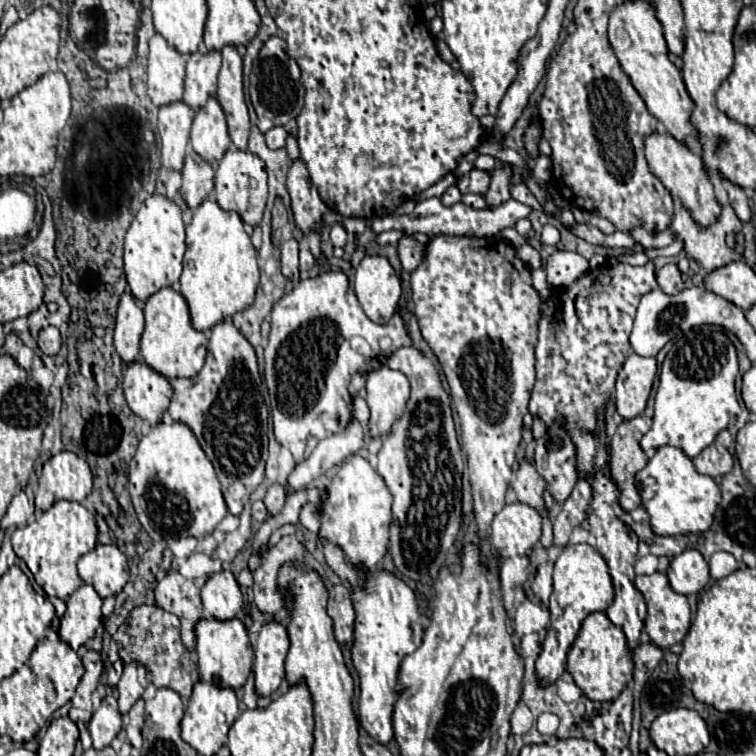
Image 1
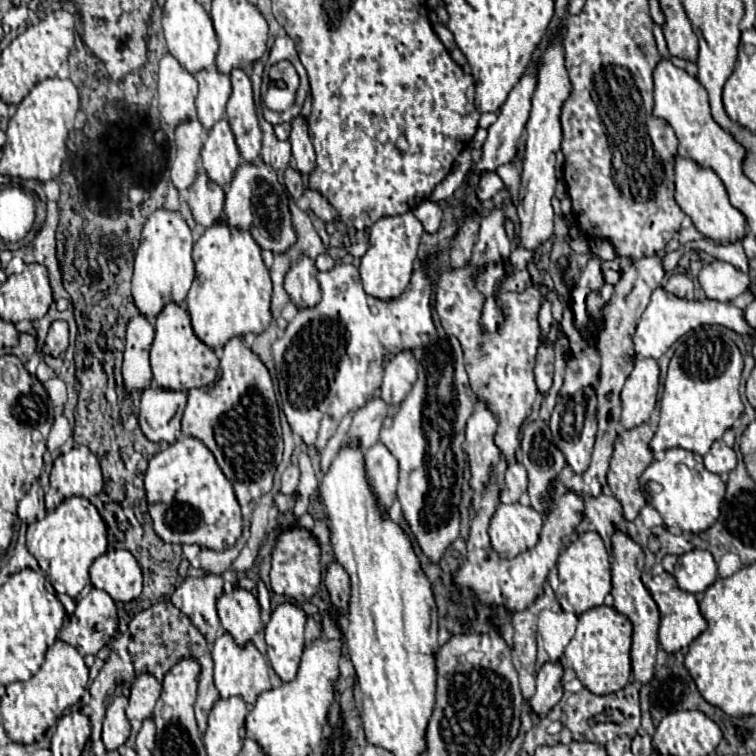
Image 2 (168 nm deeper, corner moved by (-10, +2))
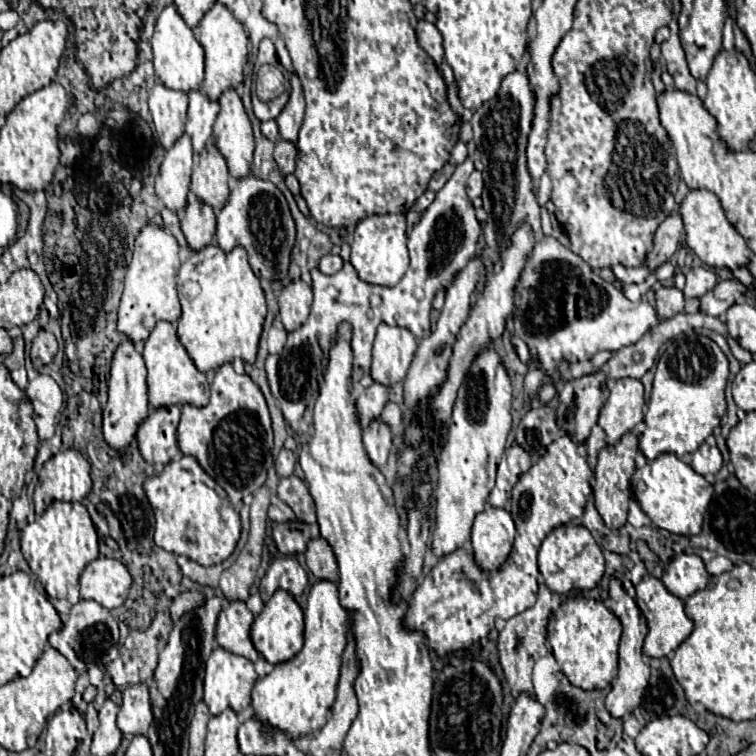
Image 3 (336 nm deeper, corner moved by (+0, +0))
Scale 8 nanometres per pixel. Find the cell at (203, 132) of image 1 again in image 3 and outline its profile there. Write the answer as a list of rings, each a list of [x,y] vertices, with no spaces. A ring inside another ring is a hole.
[[[208,144],[196,158],[190,190],[196,198],[200,198],[200,202],[212,206],[214,210],[220,210],[220,206],[224,206],[228,200],[228,182],[230,174],[224,156],[216,150],[214,144]]]

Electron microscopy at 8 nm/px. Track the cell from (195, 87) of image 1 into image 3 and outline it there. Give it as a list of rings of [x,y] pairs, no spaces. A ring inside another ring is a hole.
[[[204,90],[190,92],[190,104],[188,104],[188,122],[186,122],[186,134],[192,140],[194,154],[200,154],[204,146],[212,140],[212,126],[220,112],[220,104],[212,102]]]

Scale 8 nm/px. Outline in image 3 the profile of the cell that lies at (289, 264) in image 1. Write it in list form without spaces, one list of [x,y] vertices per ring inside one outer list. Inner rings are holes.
[[[294,280],[282,290],[278,302],[280,302],[280,318],[286,332],[298,330],[310,316],[312,290],[302,280]]]

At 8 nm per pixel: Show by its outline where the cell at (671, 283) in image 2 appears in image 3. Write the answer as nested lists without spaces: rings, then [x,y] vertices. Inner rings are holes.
[[[658,288],[656,290],[656,312],[662,320],[684,312],[684,296],[678,288]]]

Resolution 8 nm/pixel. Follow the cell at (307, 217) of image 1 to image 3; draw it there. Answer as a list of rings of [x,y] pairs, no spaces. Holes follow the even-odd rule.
[[[290,74],[290,86],[292,86],[292,90],[290,90],[288,104],[284,106],[284,110],[280,112],[276,122],[280,128],[280,138],[296,142],[298,130],[304,120],[304,96],[302,96],[300,78],[296,74]]]

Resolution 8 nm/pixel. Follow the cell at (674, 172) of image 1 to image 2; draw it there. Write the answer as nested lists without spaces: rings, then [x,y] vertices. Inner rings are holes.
[[[676,154],[674,184],[676,184],[674,198],[676,198],[678,206],[692,218],[694,226],[706,238],[710,238],[714,242],[724,242],[724,240],[734,240],[734,238],[744,236],[746,218],[744,218],[744,214],[740,210],[736,210],[730,204],[730,200],[726,196],[726,188],[724,188],[722,180],[718,180],[716,172],[710,172],[710,168],[702,168],[698,162],[690,160],[688,156]]]

